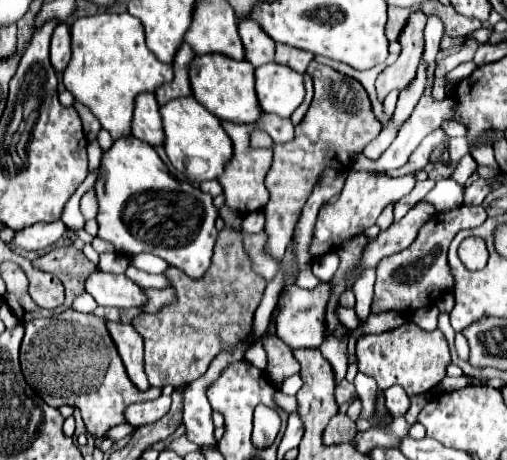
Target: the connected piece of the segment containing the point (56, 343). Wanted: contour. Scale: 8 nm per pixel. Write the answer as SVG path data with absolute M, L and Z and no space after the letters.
M69 309L63 313L55 313L49 319L33 319L29 323L25 323L25 337L21 343L19 359L21 359L23 375L25 375L27 383L33 387L33 391L37 391L37 395L41 395L41 399L55 409L59 409L61 405L71 405L71 407L79 409L81 417L85 421L87 433L91 433L93 437L101 437L107 429L111 429L119 423L125 423L123 411L131 403L151 401L161 395L159 387L151 387L149 391L143 393L143 391L137 391L137 387L133 383L129 383L123 361L121 361L121 357L115 349L115 343L107 331L107 319L97 317L93 313L79 313L79 311Z

